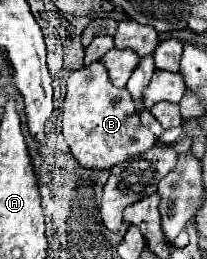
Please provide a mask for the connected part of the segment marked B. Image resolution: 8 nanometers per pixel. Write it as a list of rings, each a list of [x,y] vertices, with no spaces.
[[[97,60],[91,66],[85,66],[81,70],[75,70],[67,80],[67,94],[63,104],[63,116],[61,116],[61,132],[71,148],[71,154],[79,160],[85,168],[113,168],[115,164],[127,160],[133,154],[143,154],[147,148],[155,144],[153,132],[145,132],[143,124],[139,122],[139,116],[135,114],[135,106],[131,100],[131,94],[123,88],[115,88],[107,76],[107,68],[101,60]]]

